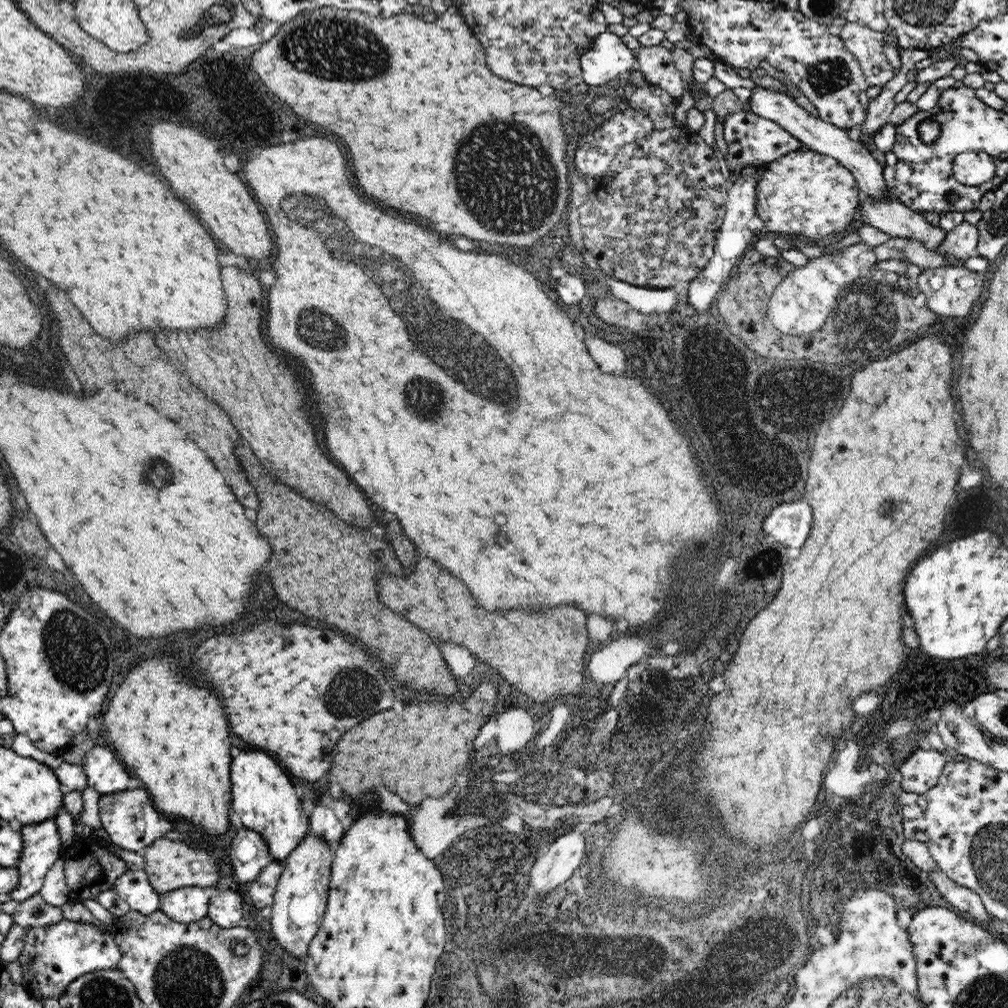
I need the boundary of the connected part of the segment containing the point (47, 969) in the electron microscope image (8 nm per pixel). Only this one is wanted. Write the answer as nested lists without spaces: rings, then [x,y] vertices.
[[[63,918],[53,925],[30,928],[24,941],[25,946],[18,958],[24,975],[22,985],[37,1000],[59,1000],[76,978],[92,971],[116,969],[121,958],[120,947],[111,931],[105,932],[88,922]]]

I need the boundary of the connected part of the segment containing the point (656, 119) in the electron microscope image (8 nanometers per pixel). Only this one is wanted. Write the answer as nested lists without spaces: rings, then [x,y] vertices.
[[[650,84],[636,87],[629,101],[630,107],[644,111],[652,119],[654,129],[664,130],[674,127],[677,99],[660,87]]]

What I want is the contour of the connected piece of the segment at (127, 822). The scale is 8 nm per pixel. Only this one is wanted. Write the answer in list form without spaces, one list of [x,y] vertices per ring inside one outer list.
[[[126,789],[112,794],[101,794],[99,798],[99,817],[101,826],[109,834],[113,844],[124,850],[139,854],[152,842],[162,838],[166,832],[172,832],[176,824],[162,818],[162,814],[152,805],[152,799],[146,789]]]

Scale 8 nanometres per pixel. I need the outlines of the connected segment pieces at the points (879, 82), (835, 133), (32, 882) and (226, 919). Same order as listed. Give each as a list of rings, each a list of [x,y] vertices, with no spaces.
[[[847,21],[842,26],[839,38],[859,62],[866,83],[870,87],[882,87],[897,74],[897,70],[884,55],[885,38],[882,33],[871,30],[858,22]]]
[[[756,85],[756,88],[752,89],[748,105],[753,113],[779,123],[780,126],[784,127],[784,130],[788,130],[794,138],[800,140],[800,143],[804,144],[805,149],[830,156],[844,168],[850,170],[857,182],[857,187],[860,189],[860,198],[891,199],[891,196],[894,195],[889,192],[886,186],[883,177],[883,166],[872,156],[871,146],[867,140],[851,140],[848,137],[848,133],[846,133],[846,129],[838,128],[834,124],[823,121],[819,116],[816,117],[808,113],[787,93],[781,94],[771,89],[762,89]]]
[[[48,819],[41,823],[23,826],[20,834],[23,846],[21,847],[20,862],[16,864],[19,882],[16,888],[9,892],[9,895],[11,900],[22,902],[33,894],[39,893],[40,889],[43,888],[44,877],[47,876],[47,872],[54,866],[56,860],[60,858],[58,854],[60,854],[62,839],[60,839],[55,819]]]
[[[216,889],[208,902],[207,916],[222,928],[242,924],[242,897],[232,889]]]

